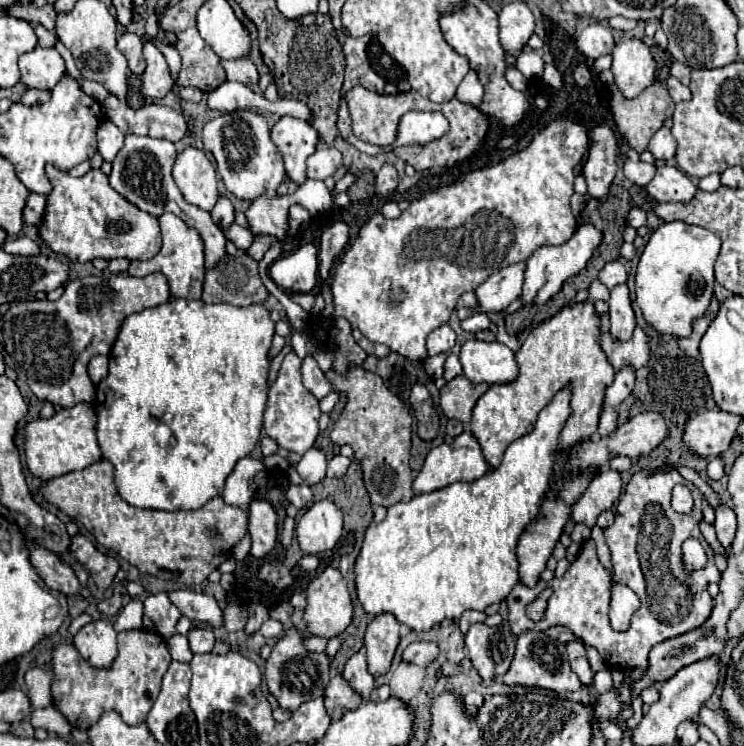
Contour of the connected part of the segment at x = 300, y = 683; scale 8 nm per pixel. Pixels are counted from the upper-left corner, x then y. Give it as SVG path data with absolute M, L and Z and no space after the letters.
M290 629L274 645L272 655L266 661L264 675L266 675L268 689L276 697L278 705L282 709L296 711L302 703L322 695L322 683L324 683L324 689L326 689L326 685L330 681L330 667L328 665L330 665L330 661L328 661L328 657L324 653L310 653L310 651L306 651L298 631Z

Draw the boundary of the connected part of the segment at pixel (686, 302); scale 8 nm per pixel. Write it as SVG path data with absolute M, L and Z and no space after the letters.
M682 221L660 225L646 243L636 269L636 303L642 309L644 321L664 343L688 337L694 321L706 313L714 295L714 263L720 247L718 235Z

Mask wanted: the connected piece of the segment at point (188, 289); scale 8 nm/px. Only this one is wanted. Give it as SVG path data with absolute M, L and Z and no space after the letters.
M164 213L158 221L160 221L160 229L162 229L160 253L148 261L132 261L128 267L128 273L132 277L144 277L146 273L160 271L168 279L172 297L188 299L188 301L200 299L202 297L202 283L204 283L204 247L202 247L200 235L172 213Z

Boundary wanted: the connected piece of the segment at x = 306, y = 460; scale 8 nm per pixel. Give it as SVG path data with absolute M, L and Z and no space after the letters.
M312 447L302 455L302 459L294 467L298 469L298 473L306 485L314 485L326 477L326 465L328 465L328 461L326 461L324 453L320 449Z

